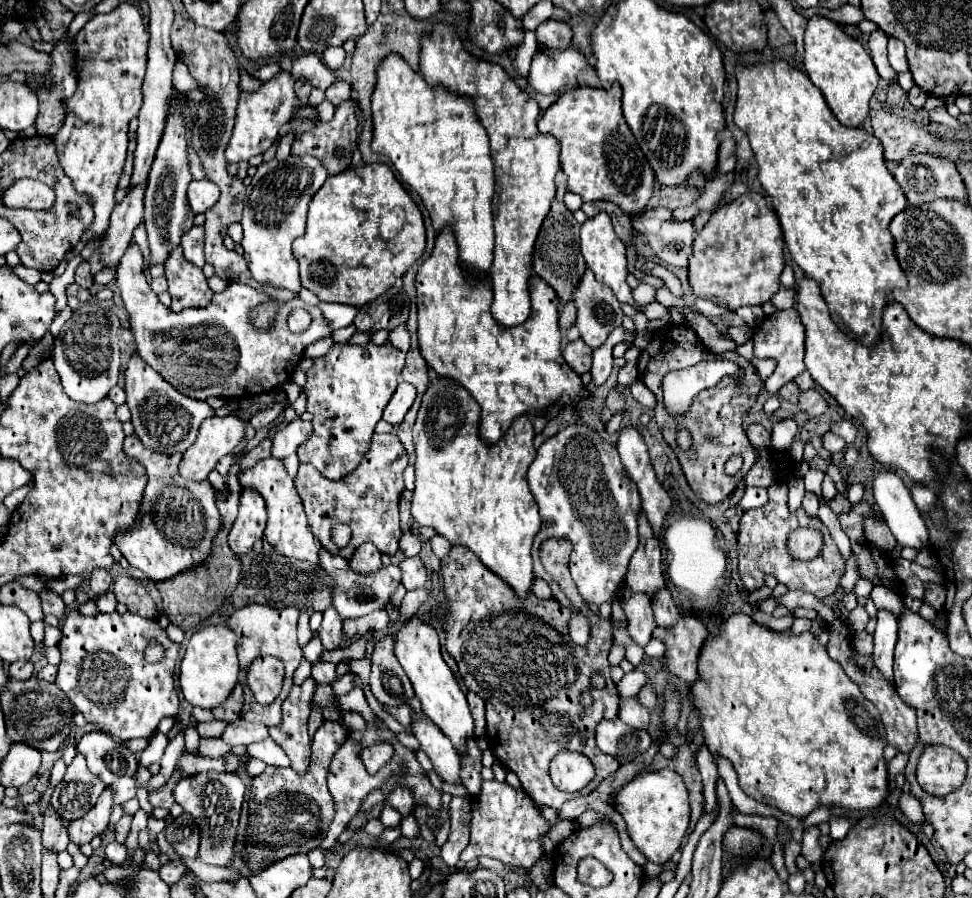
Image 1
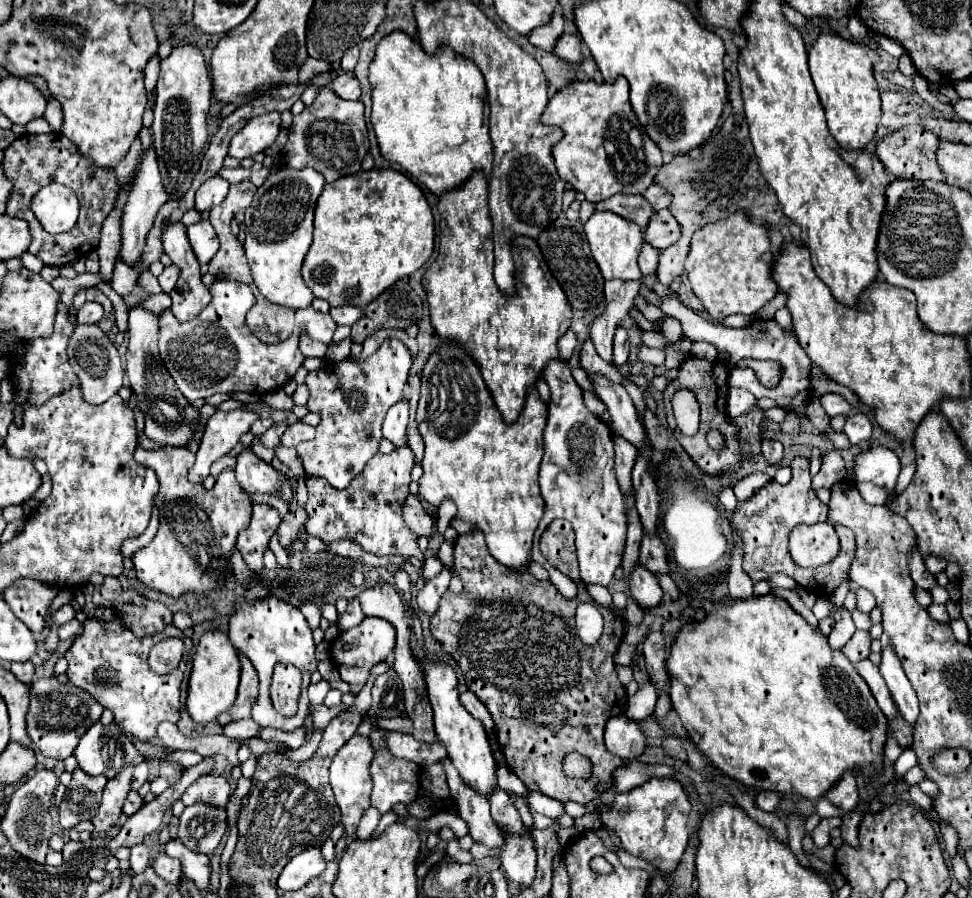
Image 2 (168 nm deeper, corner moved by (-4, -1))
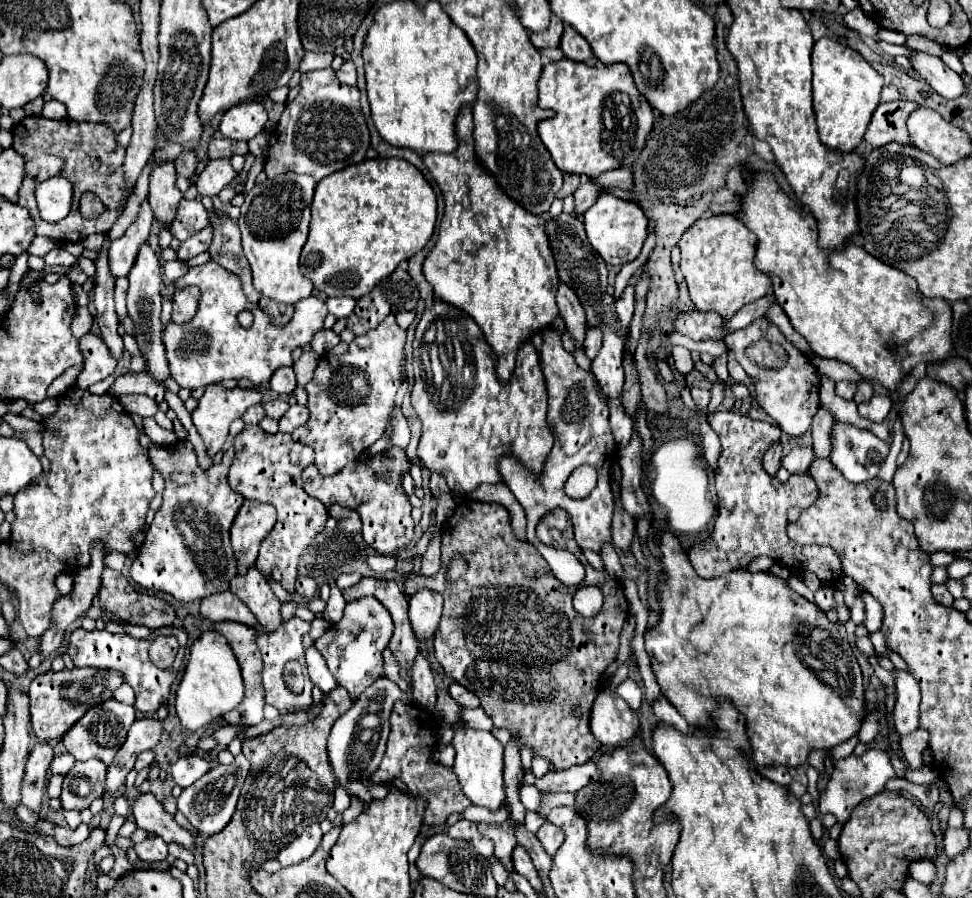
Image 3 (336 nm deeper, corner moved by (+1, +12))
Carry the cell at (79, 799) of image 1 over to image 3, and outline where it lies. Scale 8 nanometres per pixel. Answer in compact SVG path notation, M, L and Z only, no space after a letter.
M101 760L75 762L63 780L63 792L59 796L63 810L83 810L95 798L101 798L107 766Z

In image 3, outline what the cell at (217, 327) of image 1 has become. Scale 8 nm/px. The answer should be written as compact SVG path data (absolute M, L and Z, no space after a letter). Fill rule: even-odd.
M215 262L195 266L195 284L201 288L197 314L183 326L171 322L163 330L171 378L181 388L195 390L225 378L247 378L259 386L261 382L267 382L277 368L291 366L291 352L309 344L313 336L323 330L327 306L315 296L303 298L295 304L295 314L287 326L273 326L265 312L247 300L239 276L227 272L223 266ZM243 310L249 310L255 318L249 328L243 328L237 320L237 314Z

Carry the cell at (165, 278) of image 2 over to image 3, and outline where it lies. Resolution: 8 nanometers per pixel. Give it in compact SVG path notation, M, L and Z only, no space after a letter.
M205 228L205 232L199 232L199 234L193 234L191 238L187 238L185 242L181 242L179 250L177 250L177 260L181 262L187 262L189 258L205 252L211 244L211 228Z

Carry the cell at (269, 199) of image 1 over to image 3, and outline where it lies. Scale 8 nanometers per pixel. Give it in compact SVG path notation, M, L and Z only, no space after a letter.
M283 172L275 178L267 178L263 184L255 184L255 188L245 194L237 220L243 236L243 252L251 264L255 290L271 300L295 304L311 296L313 284L299 270L299 254L309 232L309 206L315 184L309 174Z

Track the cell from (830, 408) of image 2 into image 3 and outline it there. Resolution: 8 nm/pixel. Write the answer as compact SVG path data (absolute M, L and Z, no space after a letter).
M837 382L837 384L835 384L835 394L841 396L843 400L853 400L855 382Z

